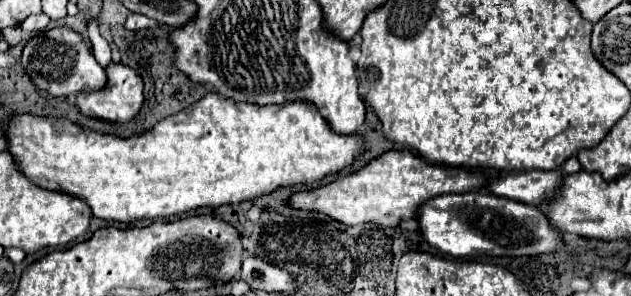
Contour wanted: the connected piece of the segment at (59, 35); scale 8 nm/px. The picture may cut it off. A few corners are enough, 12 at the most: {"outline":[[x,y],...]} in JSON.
{"outline":[[68,27],[28,39],[22,67],[60,99],[106,85],[90,43]]}

